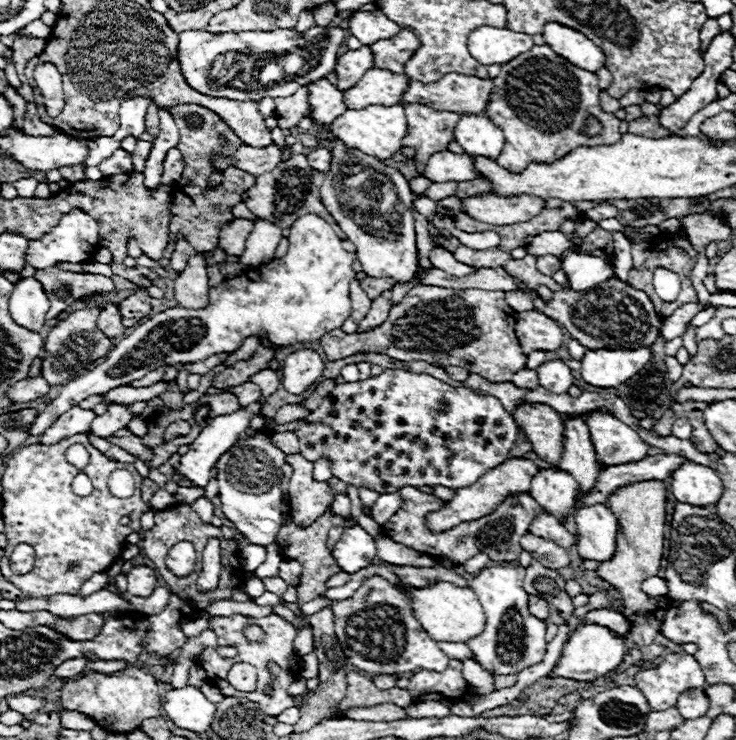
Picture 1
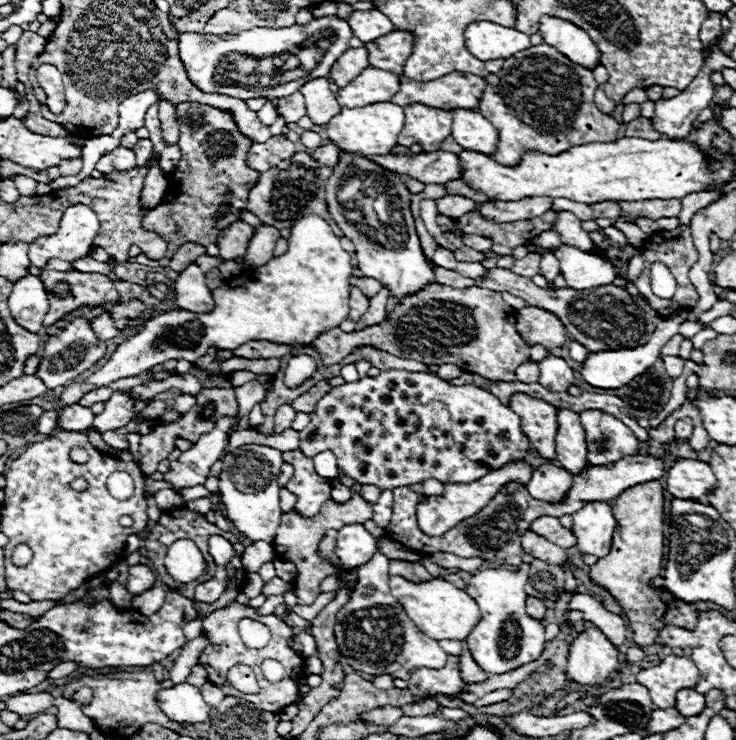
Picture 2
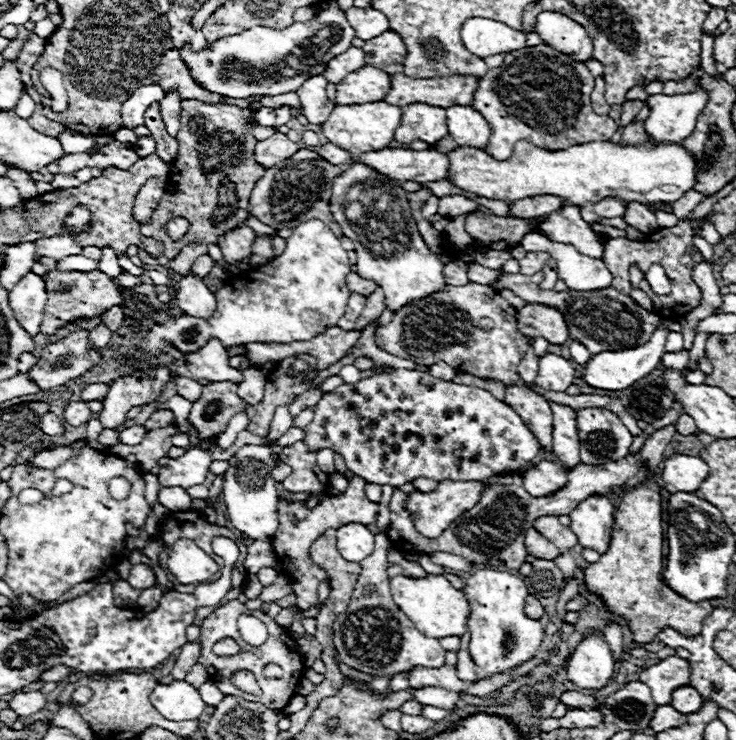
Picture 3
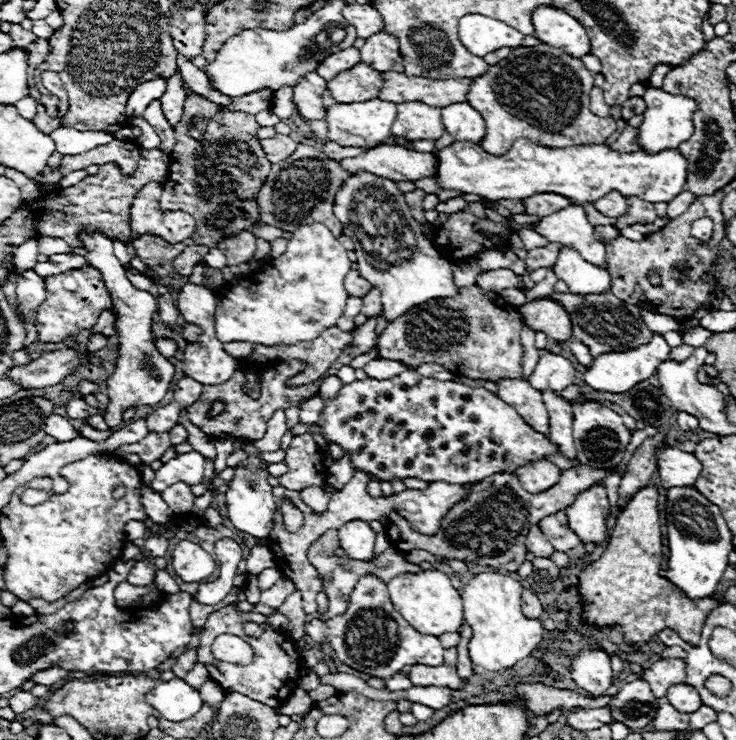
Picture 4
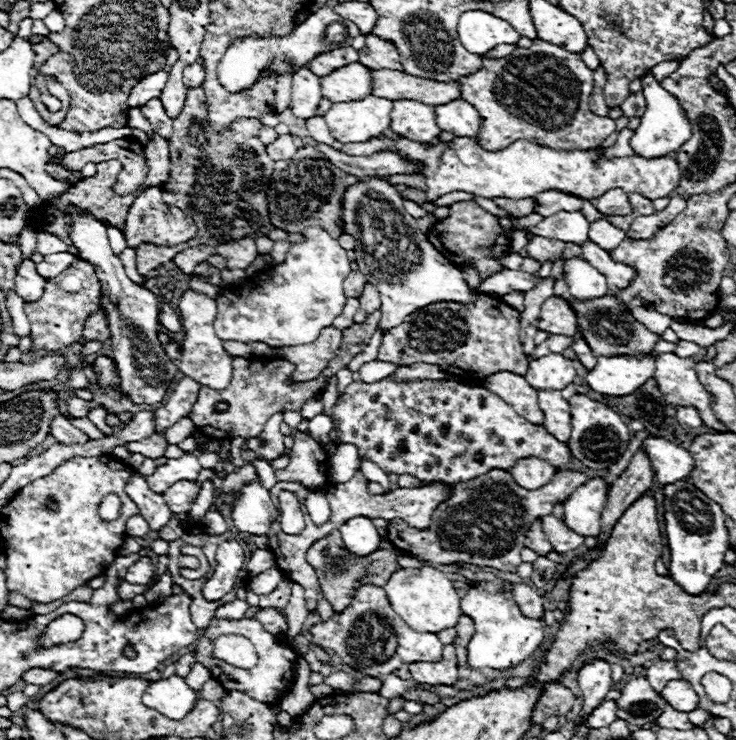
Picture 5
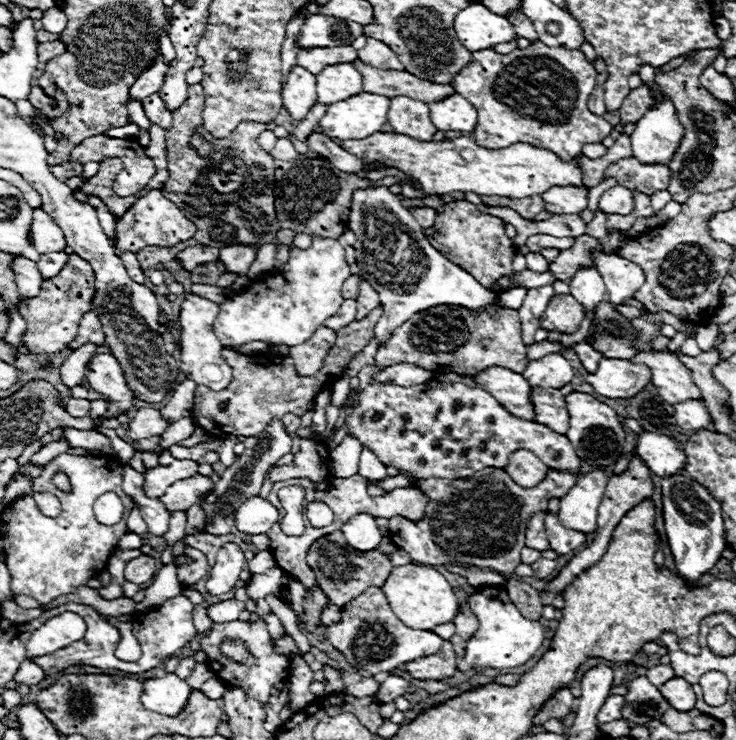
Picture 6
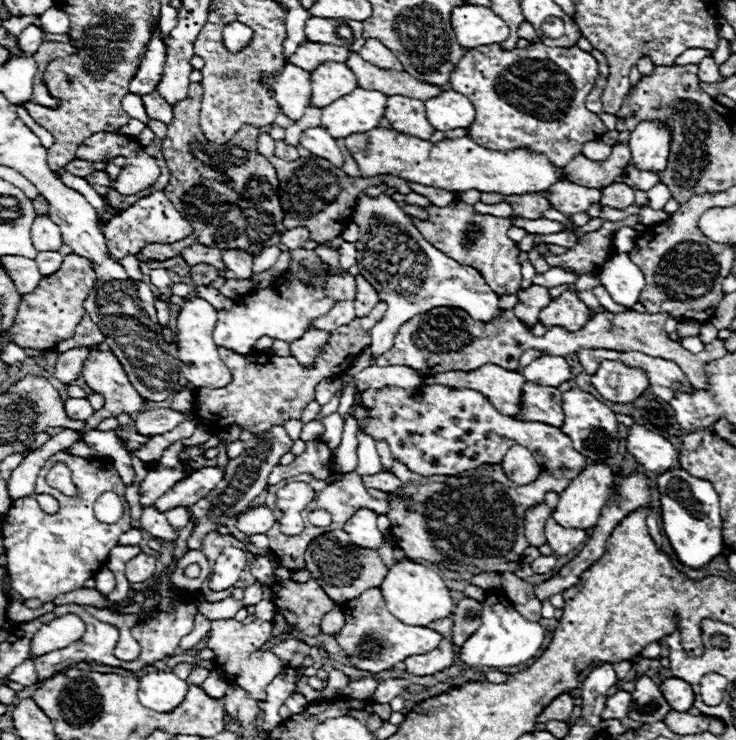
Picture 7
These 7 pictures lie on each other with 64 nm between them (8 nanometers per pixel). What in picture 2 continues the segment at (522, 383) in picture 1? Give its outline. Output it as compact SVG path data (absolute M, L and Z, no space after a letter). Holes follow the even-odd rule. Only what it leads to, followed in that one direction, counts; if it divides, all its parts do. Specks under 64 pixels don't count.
M526 360L526 362L522 362L520 366L518 366L518 370L516 370L516 378L518 378L518 382L524 382L524 384L532 384L532 382L536 382L538 380L538 364L536 362L532 362L532 360Z

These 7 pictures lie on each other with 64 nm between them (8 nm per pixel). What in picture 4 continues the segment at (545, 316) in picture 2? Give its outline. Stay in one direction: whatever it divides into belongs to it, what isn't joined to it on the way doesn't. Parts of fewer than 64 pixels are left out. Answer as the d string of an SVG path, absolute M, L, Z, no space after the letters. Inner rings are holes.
M538 300L536 304L524 304L518 308L526 326L536 332L544 332L556 342L566 342L572 336L572 320L562 304L556 300Z

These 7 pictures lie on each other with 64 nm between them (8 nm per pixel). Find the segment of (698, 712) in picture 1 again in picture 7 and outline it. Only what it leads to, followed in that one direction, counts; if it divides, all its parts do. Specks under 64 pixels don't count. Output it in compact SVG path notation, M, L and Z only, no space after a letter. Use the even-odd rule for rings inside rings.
M668 678L660 684L660 692L666 698L666 702L672 706L676 712L688 712L694 704L694 692L688 682L680 678Z

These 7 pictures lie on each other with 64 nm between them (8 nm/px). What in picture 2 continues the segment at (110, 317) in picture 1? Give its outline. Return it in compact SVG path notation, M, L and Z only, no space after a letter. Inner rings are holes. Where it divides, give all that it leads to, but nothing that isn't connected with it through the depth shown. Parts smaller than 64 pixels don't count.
M104 312L100 318L96 318L92 322L92 330L94 330L96 338L98 340L104 340L104 342L108 342L110 338L114 338L114 336L120 334L120 330L114 328L114 322L112 322L112 318L110 318L108 312Z

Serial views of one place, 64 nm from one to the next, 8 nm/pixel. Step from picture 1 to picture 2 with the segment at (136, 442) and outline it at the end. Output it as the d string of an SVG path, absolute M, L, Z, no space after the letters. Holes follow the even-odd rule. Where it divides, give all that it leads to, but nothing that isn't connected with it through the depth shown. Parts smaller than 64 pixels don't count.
M104 432L104 434L102 434L102 440L104 440L108 446L112 446L112 448L128 448L126 438L124 438L122 434L118 434L118 432Z

